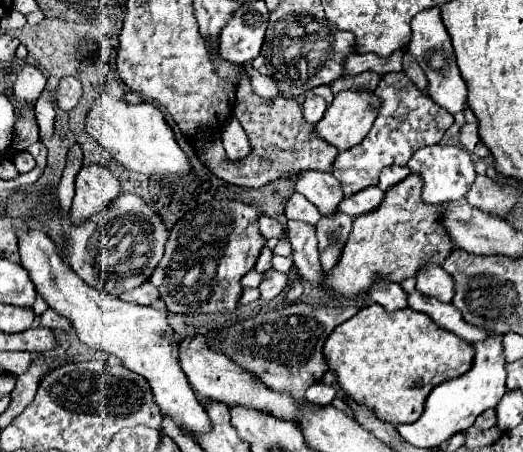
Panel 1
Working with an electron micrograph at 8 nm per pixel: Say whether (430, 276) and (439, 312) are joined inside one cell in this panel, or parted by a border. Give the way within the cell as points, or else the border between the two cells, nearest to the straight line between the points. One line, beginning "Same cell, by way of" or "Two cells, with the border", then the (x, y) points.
Two cells, with the border (416, 290), (418, 290), (420, 293), (423, 293), (425, 296), (436, 298), (438, 301), (441, 301), (442, 303), (451, 303)

